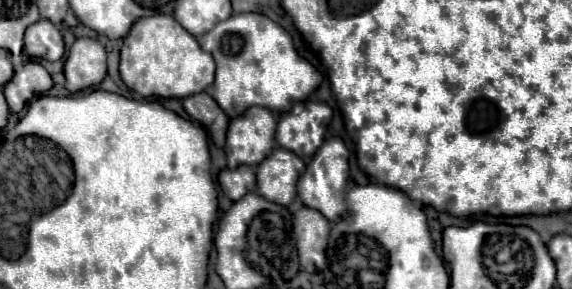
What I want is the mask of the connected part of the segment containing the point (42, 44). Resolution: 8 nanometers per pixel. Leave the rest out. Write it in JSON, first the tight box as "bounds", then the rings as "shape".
{"bounds":[24,19,64,61],"shape":[[[40,19],[38,23],[34,23],[26,29],[24,45],[26,45],[28,55],[32,55],[32,57],[60,61],[64,55],[62,33],[48,19]]]}

